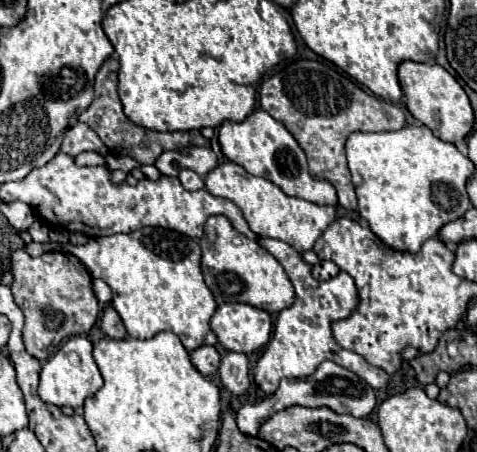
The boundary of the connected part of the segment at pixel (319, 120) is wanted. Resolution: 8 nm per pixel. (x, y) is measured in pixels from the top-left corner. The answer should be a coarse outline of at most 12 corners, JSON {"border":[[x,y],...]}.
{"border":[[297,60],[261,84],[261,108],[297,138],[345,210],[353,132],[405,126],[395,104],[331,62]]}

